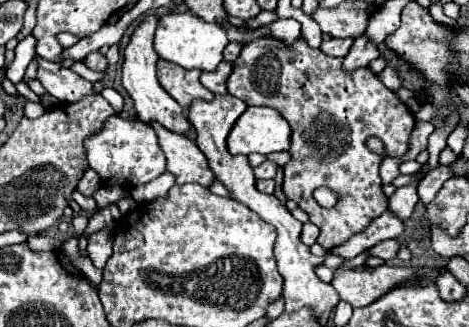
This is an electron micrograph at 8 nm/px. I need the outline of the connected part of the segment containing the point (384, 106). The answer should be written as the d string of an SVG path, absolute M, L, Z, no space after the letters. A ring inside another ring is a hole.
M262 38L242 48L242 54L234 62L234 70L226 82L228 94L240 98L248 106L270 106L278 110L290 124L290 160L284 166L284 194L308 214L312 224L318 226L320 234L316 242L326 250L346 242L352 234L364 230L374 218L388 210L388 196L382 192L382 180L378 176L382 156L372 152L366 146L366 140L380 138L384 142L386 156L400 158L410 148L408 138L416 124L412 110L406 108L396 92L388 90L368 66L344 72L342 62L342 58L332 58L318 48L310 48L302 38L292 46L286 46L274 38ZM320 186L326 186L340 194L340 202L334 208L322 208L314 200L312 194Z

